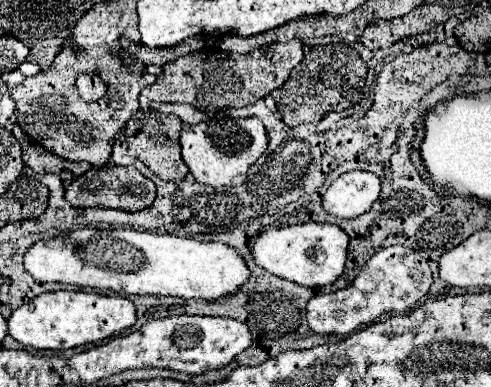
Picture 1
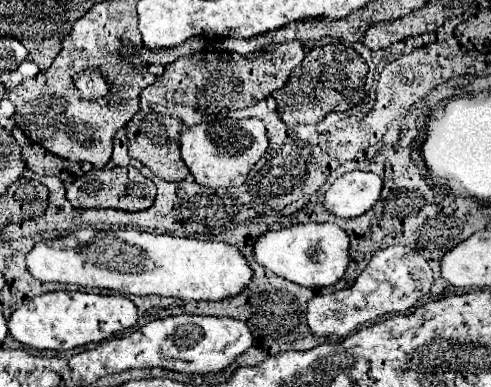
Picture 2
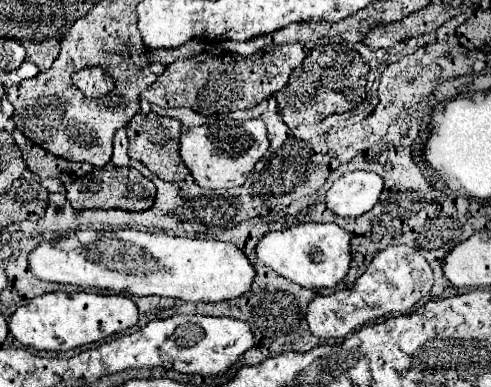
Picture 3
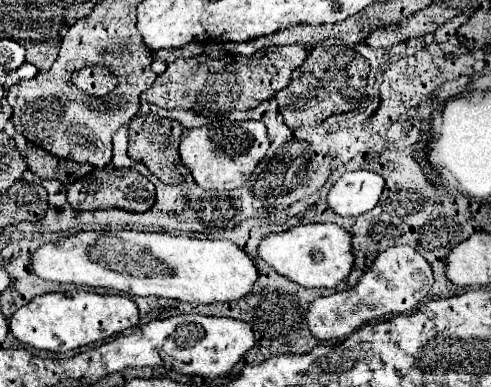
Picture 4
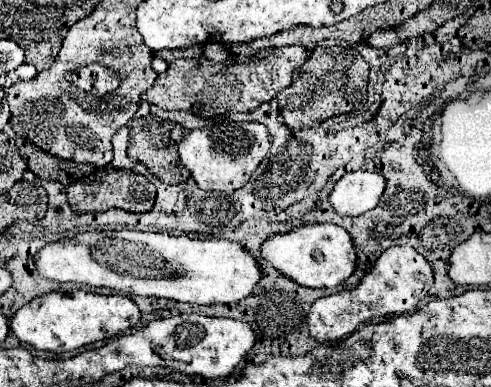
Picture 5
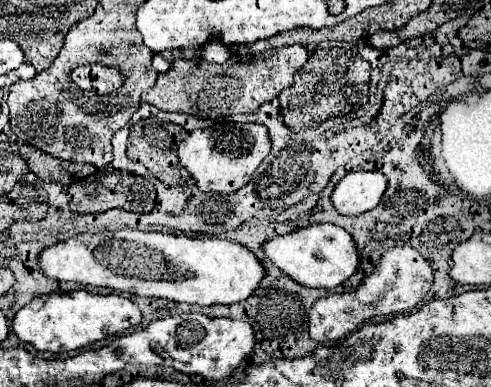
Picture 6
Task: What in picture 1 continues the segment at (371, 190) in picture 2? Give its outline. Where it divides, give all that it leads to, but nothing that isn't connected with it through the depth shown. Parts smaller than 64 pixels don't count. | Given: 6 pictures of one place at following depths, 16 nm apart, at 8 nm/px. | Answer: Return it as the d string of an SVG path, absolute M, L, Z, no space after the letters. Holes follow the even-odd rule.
M346 172L338 176L326 194L322 206L336 218L356 218L374 204L380 194L380 180L372 172Z

